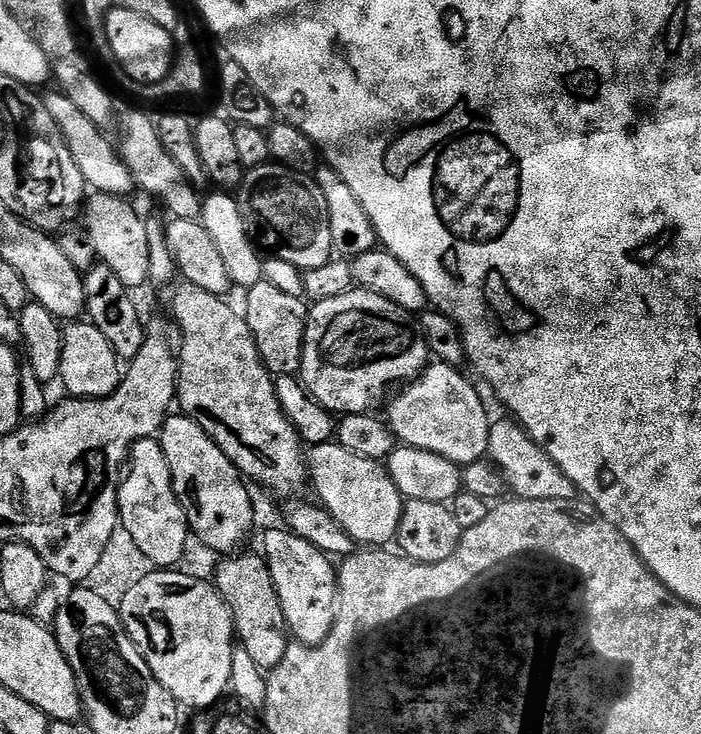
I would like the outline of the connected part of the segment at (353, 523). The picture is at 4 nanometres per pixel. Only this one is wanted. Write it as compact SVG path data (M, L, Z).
M329 442L326 444L314 444L307 449L306 452L306 476L310 481L310 488L316 491L315 499L318 501L320 507L324 508L334 518L334 522L346 534L350 534L350 538L356 540L357 545L360 546L388 546L395 541L396 531L398 530L398 522L402 518L402 510L406 503L403 496L394 486L394 482L390 482L385 465L383 463L371 460L370 458L358 458L358 454L350 454L350 450L346 450L340 444Z

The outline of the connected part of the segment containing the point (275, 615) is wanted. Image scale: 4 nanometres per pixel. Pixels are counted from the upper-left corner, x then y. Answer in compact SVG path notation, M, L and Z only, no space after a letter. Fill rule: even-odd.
M244 554L227 557L219 563L214 577L214 587L231 610L233 629L240 641L240 646L246 650L250 658L254 659L254 662L258 663L261 669L269 672L280 665L282 658L285 657L290 643L290 633L285 622L285 615L282 614L282 606L278 601L277 591L274 589L273 579L270 578L268 564L258 554L256 556L240 555Z

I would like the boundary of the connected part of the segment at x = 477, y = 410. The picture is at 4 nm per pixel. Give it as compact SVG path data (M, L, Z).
M429 363L415 380L395 393L386 425L401 445L442 454L442 458L450 458L450 462L463 466L485 459L490 415L475 386L460 371L451 364Z

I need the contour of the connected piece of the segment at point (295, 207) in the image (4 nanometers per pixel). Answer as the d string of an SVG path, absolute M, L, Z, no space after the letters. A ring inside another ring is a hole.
M265 162L260 167L243 173L234 199L244 219L244 225L247 226L249 233L254 234L255 243L261 253L274 260L290 262L290 266L301 270L326 266L326 262L333 259L332 231L326 198L316 185L315 179L299 172L292 172L289 168L283 168L281 164Z

